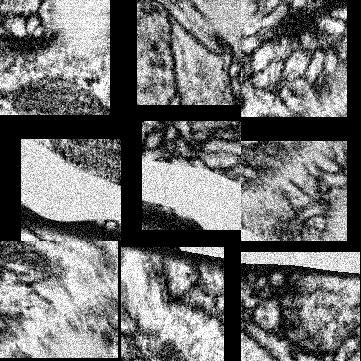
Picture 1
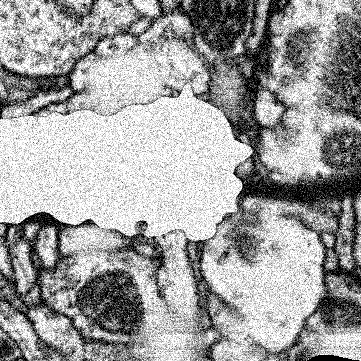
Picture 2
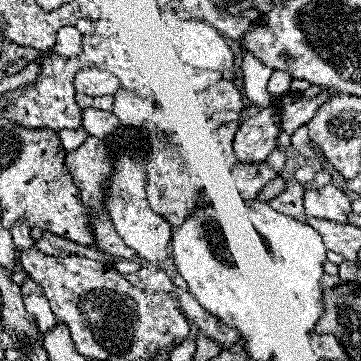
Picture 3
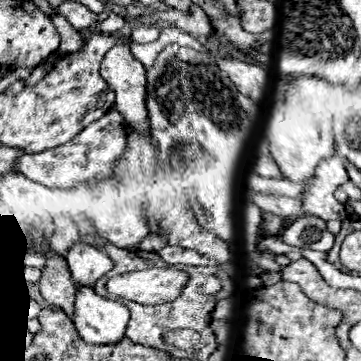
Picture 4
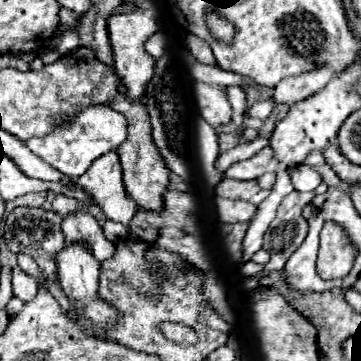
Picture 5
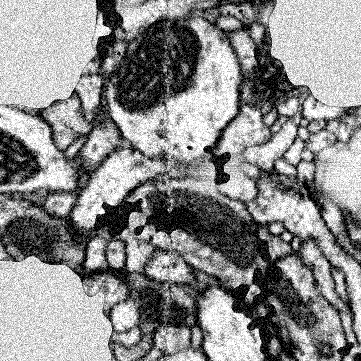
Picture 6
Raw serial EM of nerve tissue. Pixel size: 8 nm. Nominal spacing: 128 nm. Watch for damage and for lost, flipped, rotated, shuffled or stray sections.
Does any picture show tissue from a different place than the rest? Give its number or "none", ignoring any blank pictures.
1

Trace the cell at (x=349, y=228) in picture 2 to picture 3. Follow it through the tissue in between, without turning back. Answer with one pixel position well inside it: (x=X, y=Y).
(x=348, y=271)

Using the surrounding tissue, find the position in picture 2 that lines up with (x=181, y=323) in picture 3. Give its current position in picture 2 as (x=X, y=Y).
(x=202, y=308)

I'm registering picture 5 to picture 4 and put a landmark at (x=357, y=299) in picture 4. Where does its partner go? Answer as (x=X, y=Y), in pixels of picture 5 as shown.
(x=342, y=313)

